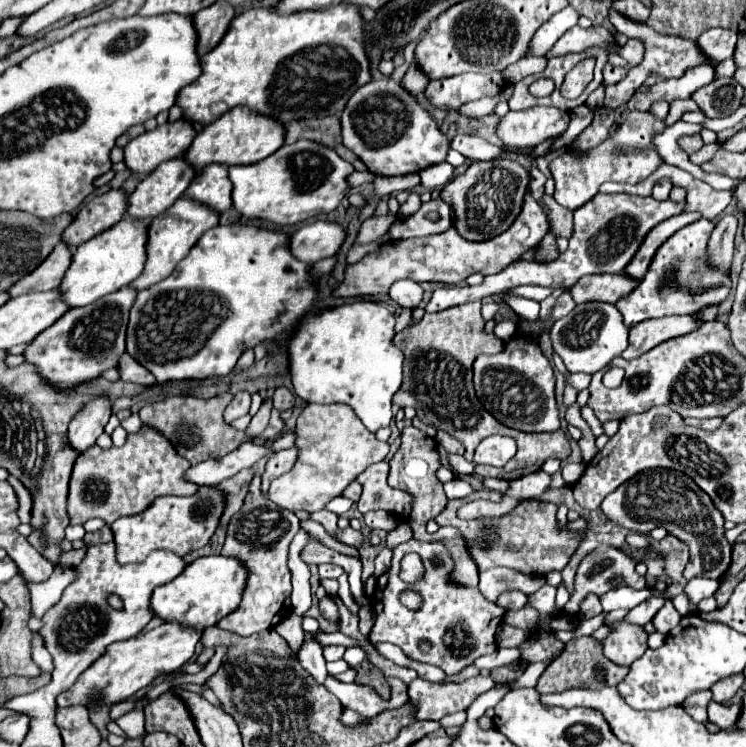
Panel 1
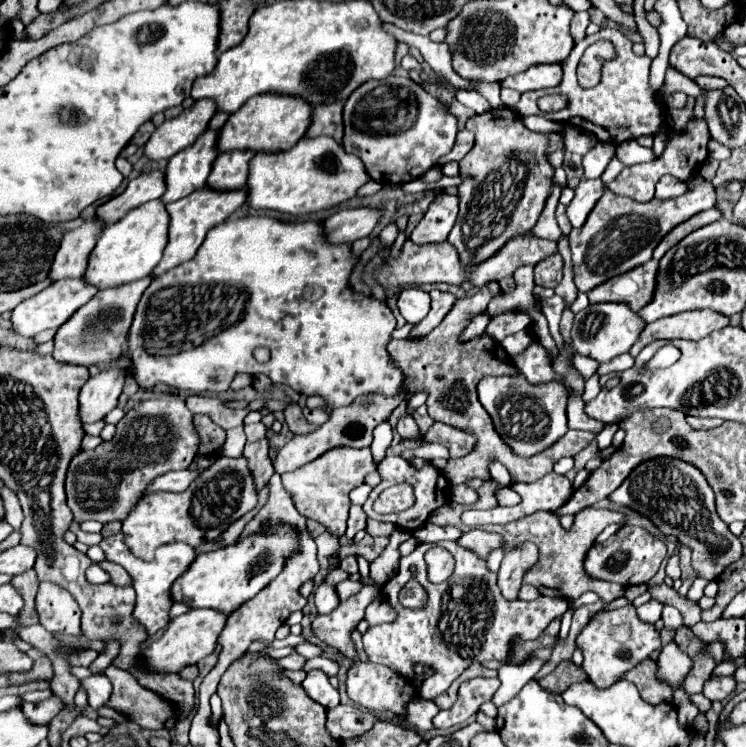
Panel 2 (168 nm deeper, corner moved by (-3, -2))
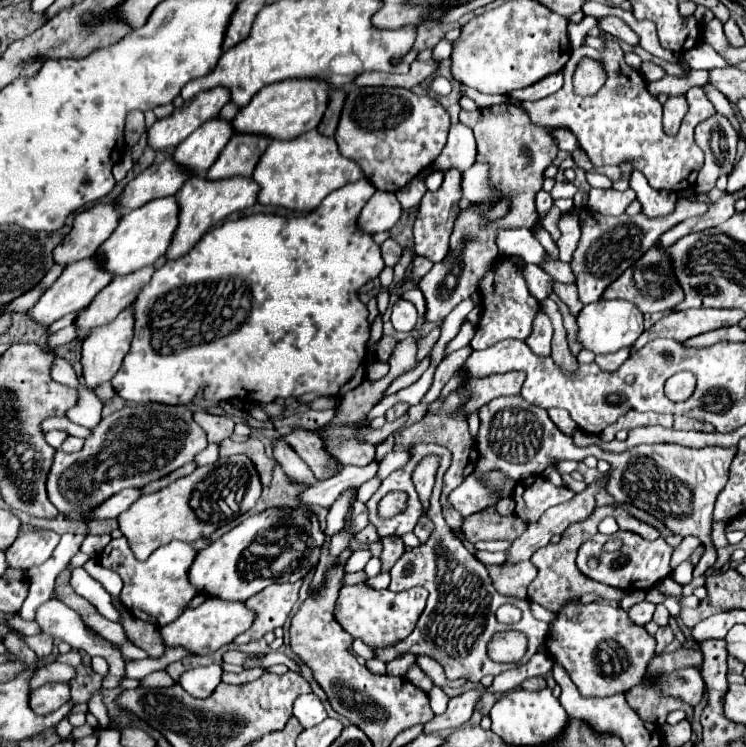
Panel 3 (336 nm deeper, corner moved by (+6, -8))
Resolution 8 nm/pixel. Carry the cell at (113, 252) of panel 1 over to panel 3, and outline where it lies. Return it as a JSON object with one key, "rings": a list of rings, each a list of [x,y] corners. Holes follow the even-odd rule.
{"rings":[[[165,196],[147,202],[145,206],[125,212],[119,220],[119,226],[109,236],[109,240],[99,248],[99,256],[103,258],[105,266],[115,274],[131,274],[143,266],[153,266],[157,258],[161,258],[173,238],[173,232],[179,224],[179,206],[175,196]]]}

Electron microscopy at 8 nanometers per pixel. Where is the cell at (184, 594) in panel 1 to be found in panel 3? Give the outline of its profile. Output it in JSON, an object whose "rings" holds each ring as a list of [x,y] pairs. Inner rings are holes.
{"rings":[[[271,506],[261,514],[245,518],[239,526],[203,548],[189,570],[189,580],[207,596],[243,602],[269,584],[285,584],[305,578],[319,562],[323,542],[325,536],[319,528],[317,514],[309,506]]]}

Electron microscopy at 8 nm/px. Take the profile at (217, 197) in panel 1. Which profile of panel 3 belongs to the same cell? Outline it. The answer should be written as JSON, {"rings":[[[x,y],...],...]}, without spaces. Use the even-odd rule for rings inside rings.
{"rings":[[[233,134],[215,164],[209,168],[209,180],[221,180],[231,176],[251,176],[261,154],[269,144],[267,136],[259,134]]]}

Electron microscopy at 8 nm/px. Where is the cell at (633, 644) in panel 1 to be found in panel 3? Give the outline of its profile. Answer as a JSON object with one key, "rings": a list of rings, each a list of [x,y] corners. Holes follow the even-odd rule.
{"rings":[[[567,602],[549,624],[547,654],[561,664],[583,696],[625,694],[643,682],[647,664],[655,656],[655,638],[643,626],[629,620],[627,612],[611,602]]]}

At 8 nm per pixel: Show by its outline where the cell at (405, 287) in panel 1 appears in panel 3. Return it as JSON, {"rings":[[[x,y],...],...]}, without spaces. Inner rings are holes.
{"rings":[[[399,298],[395,304],[393,304],[393,314],[391,314],[391,322],[393,322],[393,328],[401,334],[407,334],[411,332],[415,326],[417,326],[417,310],[411,302]]]}

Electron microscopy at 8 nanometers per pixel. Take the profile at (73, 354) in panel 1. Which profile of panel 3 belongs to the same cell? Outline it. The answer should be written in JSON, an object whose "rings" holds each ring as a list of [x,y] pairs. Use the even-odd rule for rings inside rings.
{"rings":[[[145,266],[143,270],[135,270],[133,274],[113,278],[111,284],[107,284],[75,320],[79,338],[85,338],[91,328],[115,320],[119,310],[135,302],[143,286],[151,280],[153,272],[153,266]]]}

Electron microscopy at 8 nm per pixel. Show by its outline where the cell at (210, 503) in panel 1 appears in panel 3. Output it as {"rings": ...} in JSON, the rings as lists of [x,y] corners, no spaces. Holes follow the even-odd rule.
{"rings":[[[245,454],[221,458],[215,464],[195,468],[189,476],[175,480],[155,494],[135,500],[119,516],[119,528],[135,556],[147,560],[151,552],[173,540],[195,542],[199,538],[209,538],[221,524],[249,512],[259,500],[261,490],[259,472]]]}

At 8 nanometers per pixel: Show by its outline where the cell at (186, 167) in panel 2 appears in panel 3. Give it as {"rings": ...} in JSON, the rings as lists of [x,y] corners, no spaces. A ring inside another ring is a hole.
{"rings":[[[211,118],[203,122],[189,138],[185,138],[177,148],[173,158],[189,168],[197,176],[205,176],[219,152],[225,148],[229,138],[233,136],[233,128],[229,120]]]}

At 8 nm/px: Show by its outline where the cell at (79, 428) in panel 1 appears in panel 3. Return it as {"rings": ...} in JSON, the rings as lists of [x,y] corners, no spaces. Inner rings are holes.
{"rings":[[[133,306],[123,308],[113,322],[99,326],[99,328],[93,328],[87,334],[87,338],[83,338],[83,342],[81,342],[81,366],[83,366],[83,378],[91,390],[95,390],[99,382],[109,382],[115,376],[115,372],[119,370],[119,364],[123,362],[123,356],[127,354],[131,338],[133,338],[135,318],[131,312],[133,312]]]}

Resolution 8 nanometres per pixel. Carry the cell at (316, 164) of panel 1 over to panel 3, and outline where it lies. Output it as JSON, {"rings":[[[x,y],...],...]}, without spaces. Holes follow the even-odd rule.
{"rings":[[[317,128],[293,140],[271,140],[253,172],[255,182],[261,186],[257,202],[263,206],[283,206],[293,212],[315,210],[329,192],[349,182],[357,182],[361,176],[361,168],[337,150],[335,138],[323,136]]]}

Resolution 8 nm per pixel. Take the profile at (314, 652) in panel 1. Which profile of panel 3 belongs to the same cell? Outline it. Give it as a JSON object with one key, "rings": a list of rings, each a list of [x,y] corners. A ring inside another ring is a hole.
{"rings":[[[303,694],[303,698],[295,700],[293,716],[301,722],[303,728],[313,728],[327,718],[327,712],[315,694]]]}

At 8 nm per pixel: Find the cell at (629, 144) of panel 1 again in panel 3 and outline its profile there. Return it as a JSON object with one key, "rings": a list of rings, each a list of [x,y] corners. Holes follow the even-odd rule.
{"rings":[[[563,218],[559,220],[559,230],[561,230],[561,238],[557,240],[557,246],[559,246],[559,252],[561,252],[561,262],[571,262],[571,256],[577,248],[577,242],[579,242],[579,236],[581,236],[581,230],[579,226],[575,226],[575,222],[571,222],[571,218]]]}

